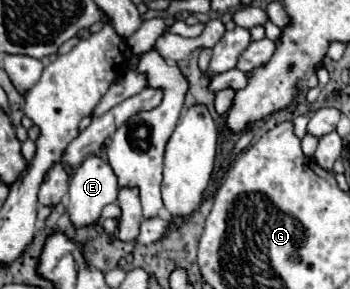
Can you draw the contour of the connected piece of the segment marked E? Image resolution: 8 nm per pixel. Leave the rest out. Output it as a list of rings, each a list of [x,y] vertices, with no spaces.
[[[87,157],[71,177],[67,213],[73,227],[85,227],[99,219],[105,205],[115,203],[119,195],[117,175],[111,165],[99,157]]]

